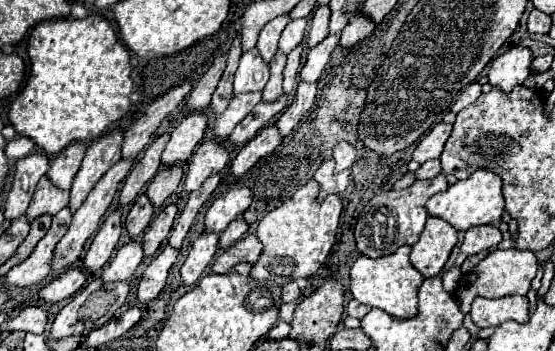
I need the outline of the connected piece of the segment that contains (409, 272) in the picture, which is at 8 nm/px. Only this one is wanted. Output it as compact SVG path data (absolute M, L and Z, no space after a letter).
M403 245L395 253L385 255L385 257L377 257L377 259L359 255L359 259L351 265L351 293L353 293L353 297L359 303L379 307L379 309L387 311L389 315L395 315L401 319L415 317L417 291L423 283L423 275L411 265L409 253L411 253L411 247Z

